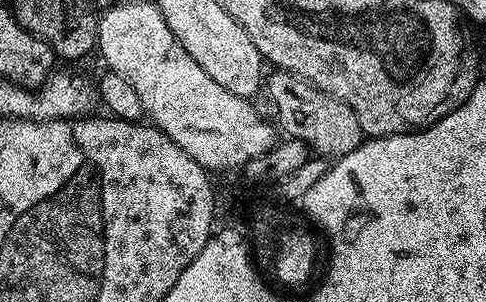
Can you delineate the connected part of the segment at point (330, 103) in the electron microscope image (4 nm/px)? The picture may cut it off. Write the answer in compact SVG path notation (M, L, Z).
M272 70L266 76L265 91L271 94L275 111L279 114L278 130L288 139L302 139L303 144L316 156L334 161L353 153L353 149L364 143L365 136L357 121L357 113L353 113L349 105L319 91L301 77L288 71Z

